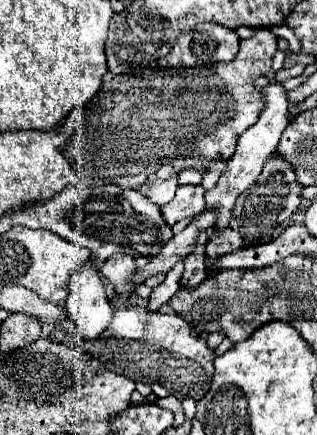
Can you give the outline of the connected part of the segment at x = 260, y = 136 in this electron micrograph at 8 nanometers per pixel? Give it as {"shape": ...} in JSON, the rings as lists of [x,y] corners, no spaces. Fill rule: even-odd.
{"shape":[[[270,81],[266,87],[262,87],[262,95],[264,95],[264,109],[258,117],[258,121],[240,135],[238,145],[236,145],[236,153],[232,155],[226,171],[222,173],[220,181],[216,183],[214,189],[206,191],[206,209],[216,209],[218,211],[218,219],[216,219],[216,227],[226,227],[226,223],[230,221],[232,215],[232,207],[236,203],[236,197],[240,193],[244,193],[260,175],[262,165],[266,163],[266,159],[276,151],[276,145],[280,141],[282,131],[286,129],[286,125],[290,123],[290,111],[288,111],[288,91],[282,87],[280,81]]]}

